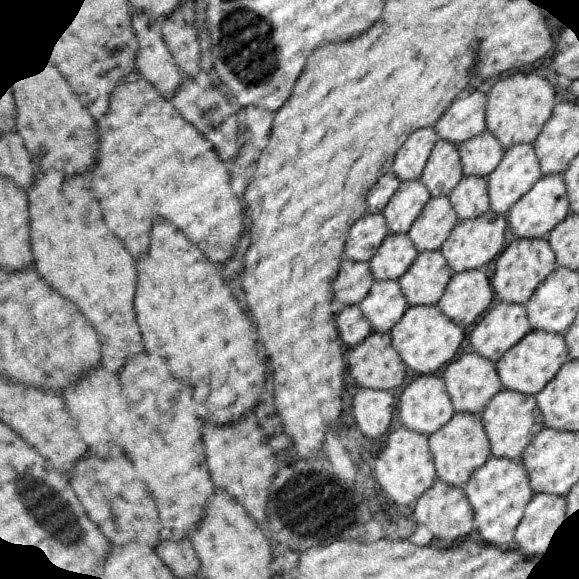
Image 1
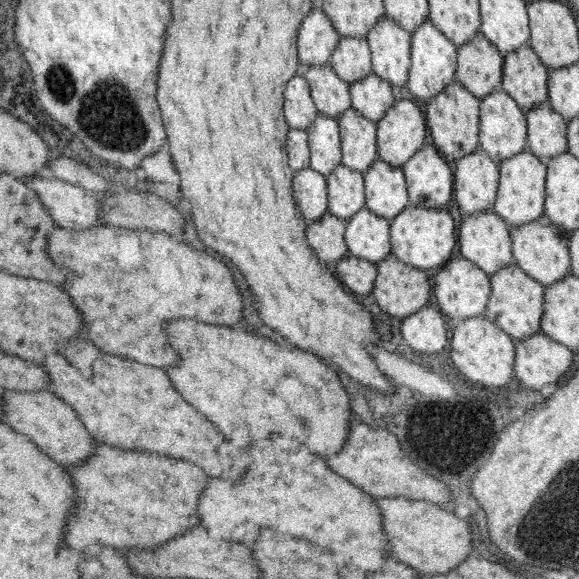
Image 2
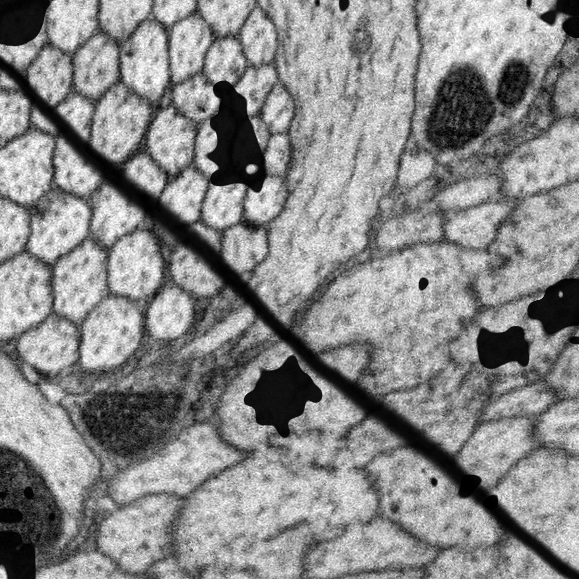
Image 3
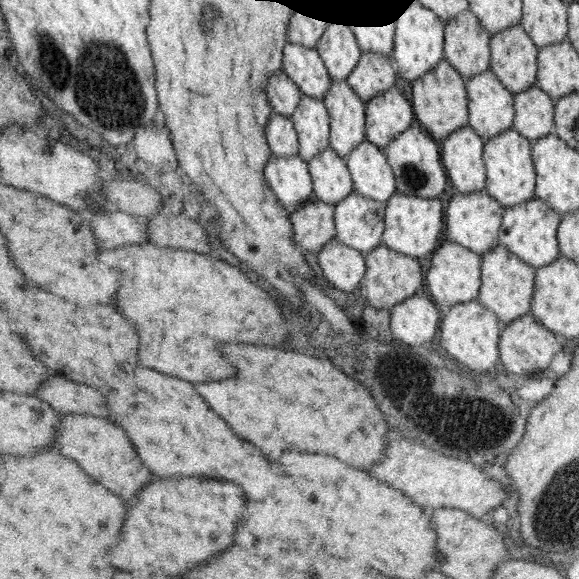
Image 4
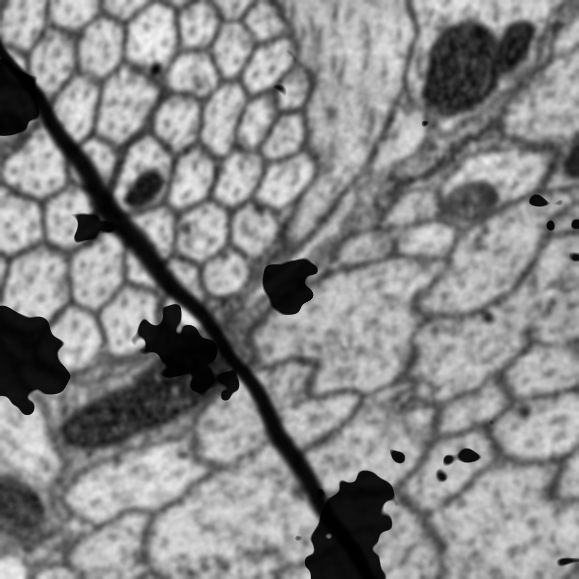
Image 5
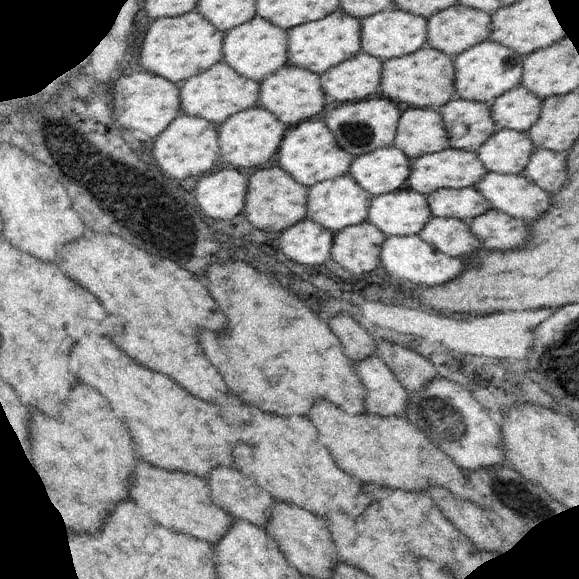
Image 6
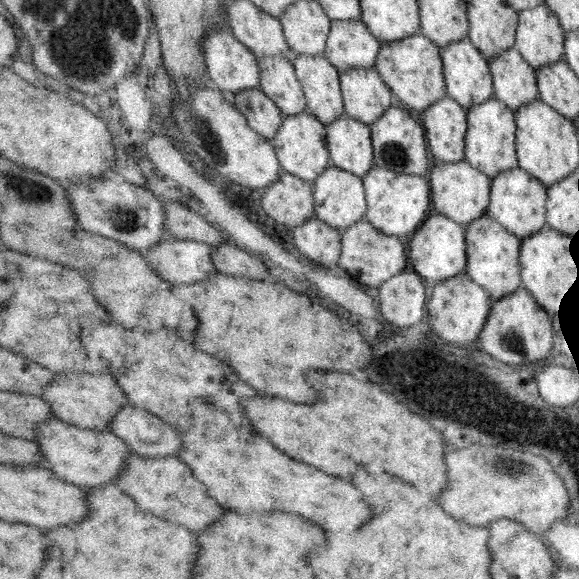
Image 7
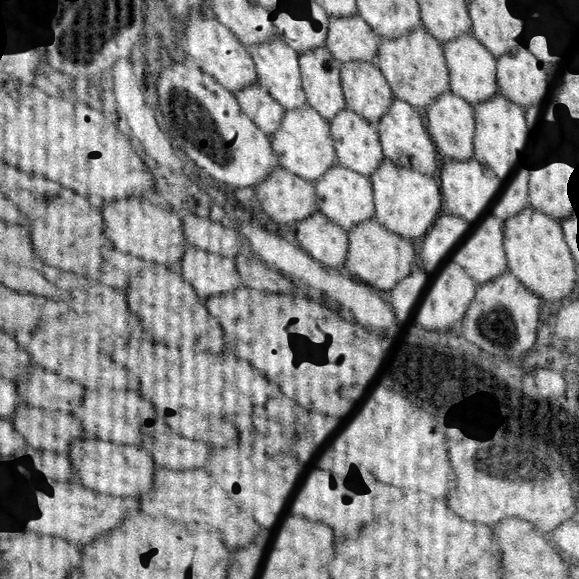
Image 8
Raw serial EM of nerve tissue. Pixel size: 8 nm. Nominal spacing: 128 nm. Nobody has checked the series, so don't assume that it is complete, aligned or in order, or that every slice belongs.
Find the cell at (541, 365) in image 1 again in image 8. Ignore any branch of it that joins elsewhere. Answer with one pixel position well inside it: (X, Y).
(502, 146)

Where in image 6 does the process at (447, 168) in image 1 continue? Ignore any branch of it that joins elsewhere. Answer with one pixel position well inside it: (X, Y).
(520, 196)

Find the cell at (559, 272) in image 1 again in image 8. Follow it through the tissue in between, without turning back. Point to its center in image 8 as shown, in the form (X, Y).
(473, 70)

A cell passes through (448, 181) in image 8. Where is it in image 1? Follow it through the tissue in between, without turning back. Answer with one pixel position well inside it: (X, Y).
(472, 381)

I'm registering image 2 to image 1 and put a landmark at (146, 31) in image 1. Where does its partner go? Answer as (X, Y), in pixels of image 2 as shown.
(17, 174)

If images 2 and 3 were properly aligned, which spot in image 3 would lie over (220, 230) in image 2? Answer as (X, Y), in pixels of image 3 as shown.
(351, 238)

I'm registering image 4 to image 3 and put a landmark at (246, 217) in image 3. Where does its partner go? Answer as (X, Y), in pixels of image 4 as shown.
(318, 201)

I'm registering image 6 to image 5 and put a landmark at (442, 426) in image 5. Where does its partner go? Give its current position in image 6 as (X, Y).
(237, 492)

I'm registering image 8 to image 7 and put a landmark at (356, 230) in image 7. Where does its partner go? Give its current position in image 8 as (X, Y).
(371, 238)

